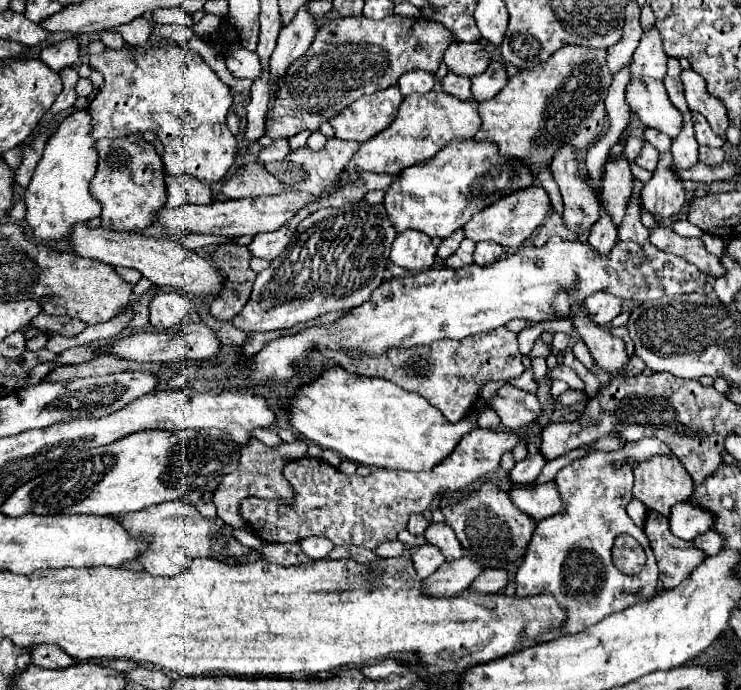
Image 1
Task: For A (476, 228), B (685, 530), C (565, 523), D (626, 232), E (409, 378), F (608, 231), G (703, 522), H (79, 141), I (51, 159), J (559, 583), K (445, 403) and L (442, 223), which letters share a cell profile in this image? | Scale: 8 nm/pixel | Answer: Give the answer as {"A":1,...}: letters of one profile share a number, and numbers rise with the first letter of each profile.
{"A":1,"B":2,"C":3,"D":4,"E":5,"F":6,"G":2,"H":7,"I":7,"J":3,"K":5,"L":8}

